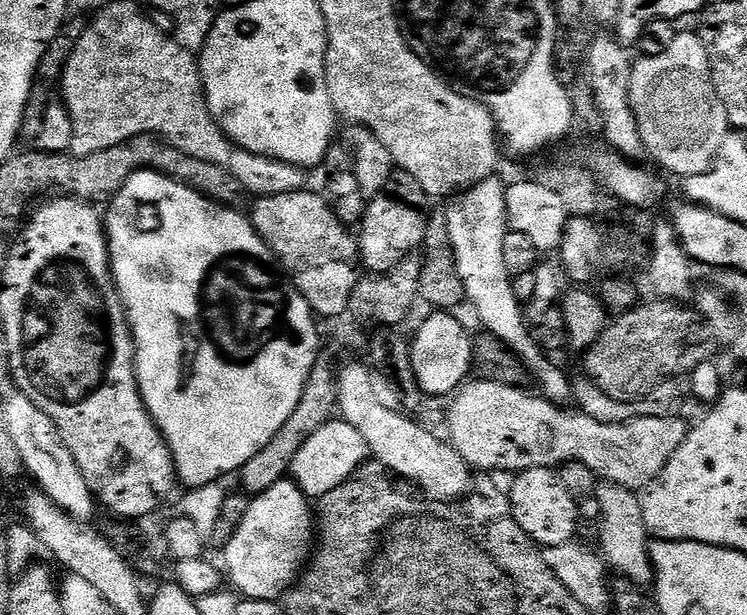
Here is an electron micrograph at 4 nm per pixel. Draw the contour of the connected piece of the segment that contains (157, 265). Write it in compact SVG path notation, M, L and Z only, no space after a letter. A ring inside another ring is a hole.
M154 171L135 172L126 182L126 186L115 196L107 205L106 211L106 235L108 238L108 252L112 255L112 276L116 280L116 288L120 292L120 297L124 303L124 309L128 312L128 324L132 327L132 337L136 343L136 381L140 387L140 393L144 399L145 406L148 407L148 413L152 416L152 421L160 428L160 432L164 435L164 440L168 444L168 449L172 451L172 460L176 463L176 475L181 485L188 484L189 489L200 488L203 484L209 484L215 480L219 480L221 476L231 476L239 473L243 464L250 462L250 458L254 458L254 454L258 454L266 446L266 442L270 442L270 438L274 438L274 434L278 434L278 430L282 430L286 418L290 418L290 414L294 414L294 406L298 406L298 402L302 398L302 390L306 386L306 378L310 374L310 370L316 365L320 352L320 332L316 329L318 323L317 317L312 311L312 307L306 302L306 298L274 267L274 257L270 246L266 246L264 239L254 230L251 219L247 215L244 216L232 206L216 204L212 200L207 200L202 194L198 194L194 190L190 190L185 184L179 184L177 180L172 180L168 176L163 176Z

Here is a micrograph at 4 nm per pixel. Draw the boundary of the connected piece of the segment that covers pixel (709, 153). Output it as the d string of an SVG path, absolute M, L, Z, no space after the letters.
M681 31L677 34L666 54L646 56L633 63L630 78L630 106L634 110L634 118L642 134L645 153L649 157L653 156L666 171L673 172L677 178L683 178L712 170L716 155L720 153L722 142L730 131L730 125L726 110L723 109L723 104L715 93L706 49L695 31Z

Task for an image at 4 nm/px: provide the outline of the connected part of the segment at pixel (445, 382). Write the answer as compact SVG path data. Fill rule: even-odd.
M438 310L428 315L411 341L415 378L427 397L451 395L465 383L464 378L471 373L473 337L449 311Z

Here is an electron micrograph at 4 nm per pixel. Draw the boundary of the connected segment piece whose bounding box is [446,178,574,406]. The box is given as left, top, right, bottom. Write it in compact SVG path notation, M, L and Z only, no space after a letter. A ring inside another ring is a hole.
M489 178L472 188L463 189L446 208L450 242L454 246L454 258L458 274L462 274L465 297L478 308L483 327L498 337L520 361L528 367L539 395L551 404L568 406L573 403L572 380L549 358L536 343L533 329L525 319L525 309L512 289L512 277L502 262L502 238L509 232L506 214L505 181Z

